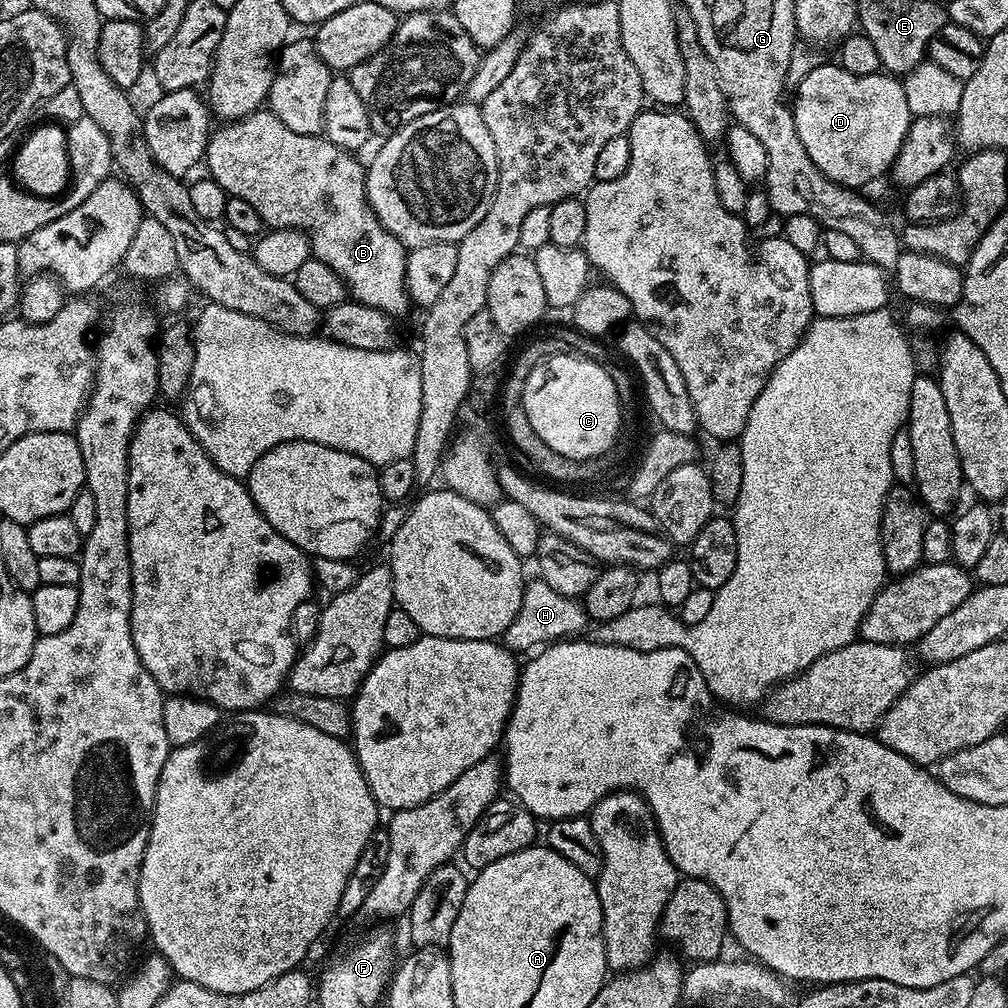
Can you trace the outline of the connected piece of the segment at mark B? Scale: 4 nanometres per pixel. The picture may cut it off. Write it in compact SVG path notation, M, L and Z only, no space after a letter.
M270 110L252 112L241 120L225 123L217 132L215 129L209 135L206 153L207 175L216 180L224 192L242 198L242 202L250 202L269 229L299 228L308 233L312 241L312 256L338 274L351 299L372 306L390 317L401 318L410 309L406 286L408 252L404 243L381 226L374 210L368 205L364 185L366 168L356 159L353 153L334 146L334 142L323 135L294 134L294 130L290 130L290 126L282 126Z

